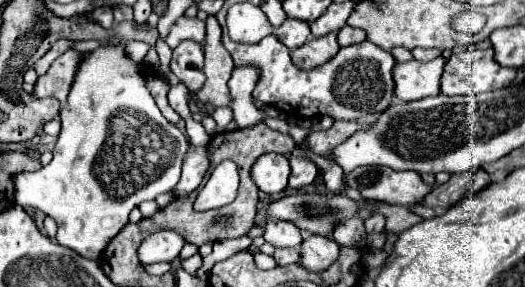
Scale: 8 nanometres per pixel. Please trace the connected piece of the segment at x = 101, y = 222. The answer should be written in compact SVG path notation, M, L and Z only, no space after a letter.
M102 45L100 49L88 53L78 67L68 95L68 105L60 111L62 131L54 147L54 159L34 173L16 175L16 203L24 209L40 209L52 217L58 225L56 241L86 259L100 259L110 239L114 239L114 235L118 235L128 223L128 215L134 207L174 189L180 179L182 161L190 149L188 137L174 123L166 121L164 115L160 115L160 109L144 83L140 65L142 63L128 59L124 45Z

